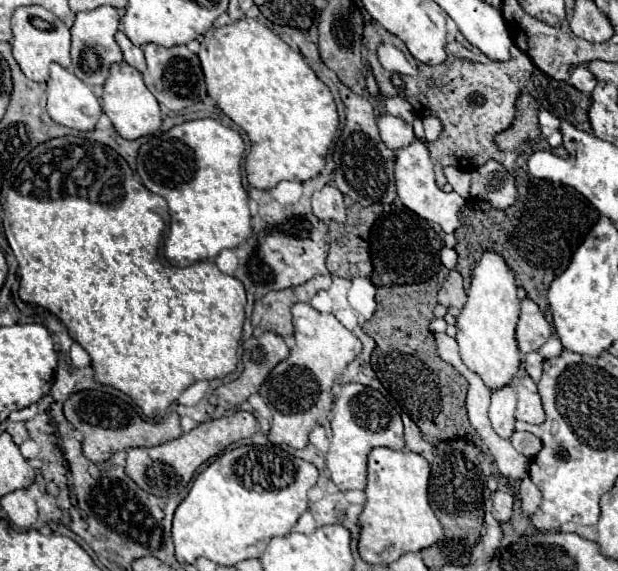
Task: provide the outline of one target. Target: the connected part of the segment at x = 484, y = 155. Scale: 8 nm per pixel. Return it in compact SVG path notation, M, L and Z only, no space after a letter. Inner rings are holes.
M374 20L368 22L366 30L368 30L368 32L364 32L366 60L372 66L372 72L374 72L374 78L378 82L380 92L386 98L396 96L396 94L404 94L408 98L408 102L412 104L414 114L420 118L424 118L428 114L440 118L444 130L436 142L428 144L428 150L432 154L436 168L444 168L444 166L454 164L462 170L472 170L472 168L486 164L490 158L504 162L504 152L500 152L496 148L494 136L512 124L514 104L516 104L516 98L520 96L520 88L530 78L530 74L534 70L532 60L524 52L520 52L514 46L514 48L510 48L512 58L508 62L486 62L484 54L470 52L462 46L456 46L454 52L450 54L450 58L464 58L464 60L448 60L440 66L428 66L428 64L414 60L412 54L408 52L408 48L404 46L404 42L398 40L388 30L384 30L378 22L374 22ZM380 42L400 48L406 54L408 62L416 64L418 76L404 76L402 88L392 86L390 72L386 72L376 58L376 48L380 46ZM474 62L486 62L486 64L474 64Z

